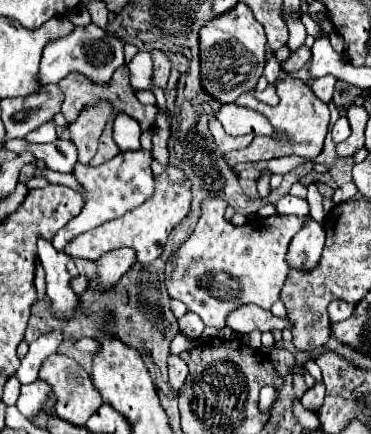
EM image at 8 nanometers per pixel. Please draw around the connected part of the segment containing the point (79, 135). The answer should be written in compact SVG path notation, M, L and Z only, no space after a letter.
M99 100L95 104L85 106L79 118L69 126L71 140L77 144L79 150L79 162L87 164L95 156L101 132L109 122L111 114L113 114L113 106L109 104L109 100Z

